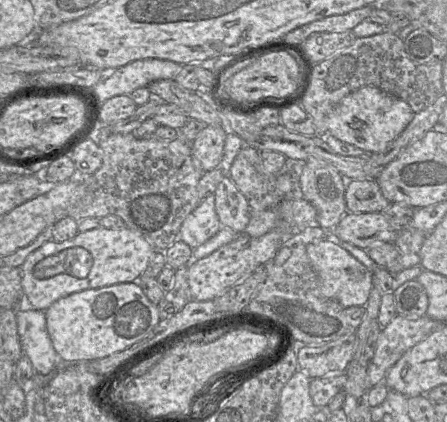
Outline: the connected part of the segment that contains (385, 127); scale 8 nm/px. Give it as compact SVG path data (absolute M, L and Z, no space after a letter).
M375 86L361 87L334 106L327 116L327 130L337 139L367 153L384 151L411 122L414 113L407 102Z

